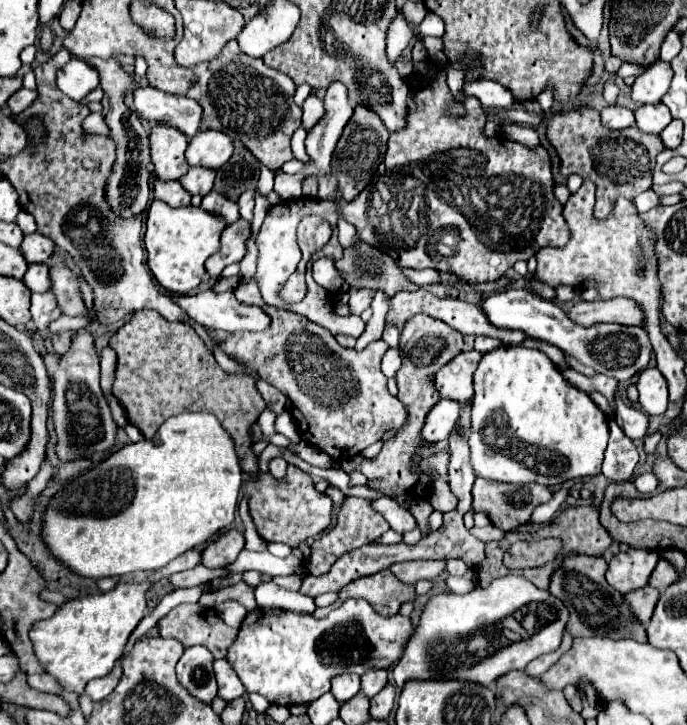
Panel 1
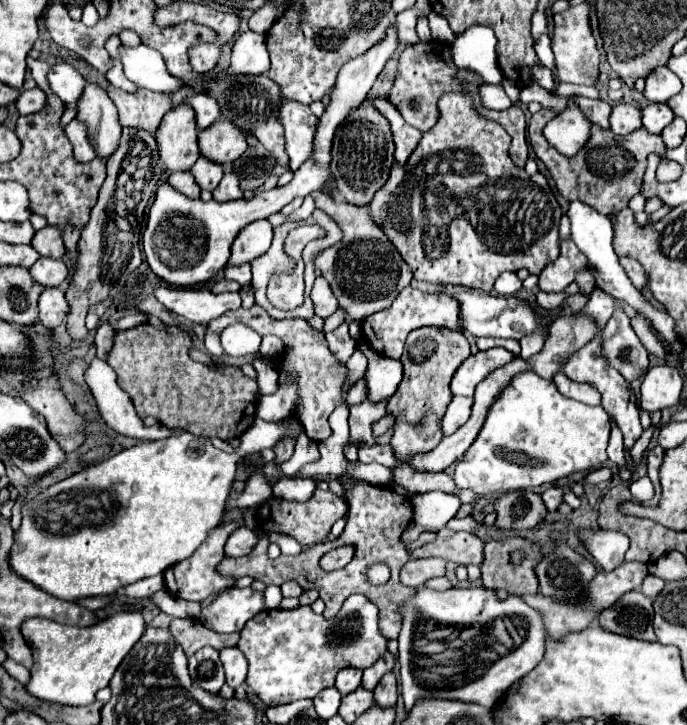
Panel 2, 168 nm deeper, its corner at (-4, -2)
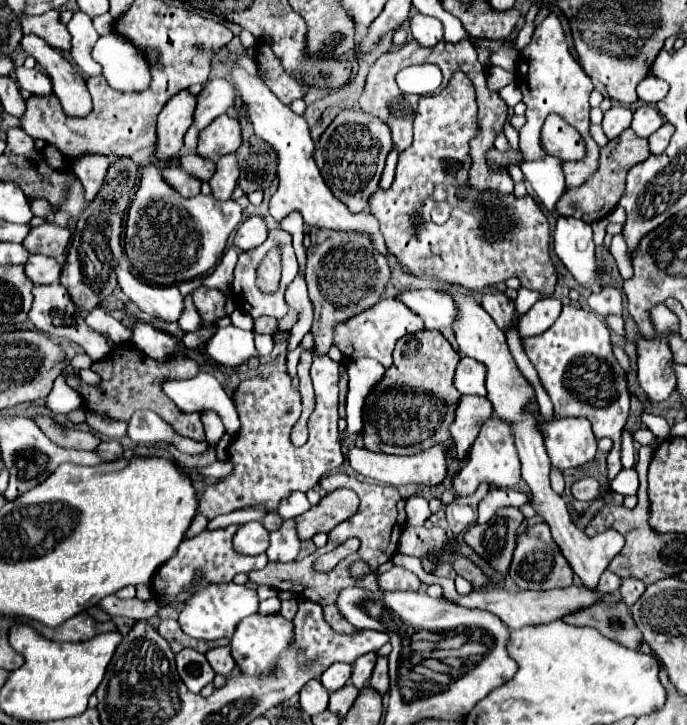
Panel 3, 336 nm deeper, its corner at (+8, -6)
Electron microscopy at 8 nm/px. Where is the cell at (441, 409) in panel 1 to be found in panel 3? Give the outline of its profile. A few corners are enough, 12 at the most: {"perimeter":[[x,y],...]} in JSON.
{"perimeter":[[462,396],[450,424],[466,458],[478,436],[476,422],[492,416],[488,398]]}

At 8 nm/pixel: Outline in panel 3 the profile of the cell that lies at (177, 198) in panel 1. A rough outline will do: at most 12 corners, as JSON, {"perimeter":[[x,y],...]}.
{"perimeter":[[178,166],[162,170],[164,180],[184,198],[200,192],[200,182]]}

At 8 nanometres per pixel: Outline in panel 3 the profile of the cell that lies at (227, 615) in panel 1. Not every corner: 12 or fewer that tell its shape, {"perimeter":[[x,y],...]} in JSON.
{"perimeter":[[202,588],[180,612],[198,640],[230,638],[258,612],[256,590]]}

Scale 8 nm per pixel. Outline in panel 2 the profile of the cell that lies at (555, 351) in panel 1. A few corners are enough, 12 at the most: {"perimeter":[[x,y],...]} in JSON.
{"perimeter":[[504,348],[472,354],[456,370],[452,392],[474,396],[476,384],[514,356]]}

